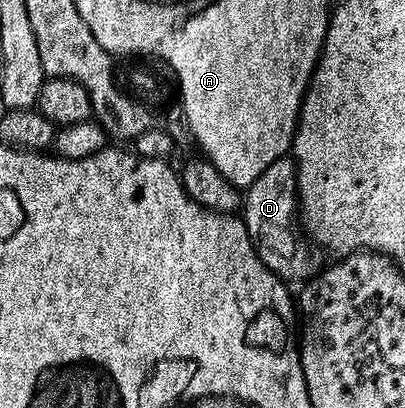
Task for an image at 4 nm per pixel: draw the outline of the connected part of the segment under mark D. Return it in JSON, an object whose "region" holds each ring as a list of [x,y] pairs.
{"region":[[[291,158],[274,161],[273,165],[244,189],[240,215],[247,227],[248,240],[254,245],[259,260],[275,275],[285,281],[300,283],[319,270],[320,265],[310,258],[309,253],[298,249],[295,235],[287,233],[287,228],[292,223],[295,224],[298,215],[296,167]]]}

